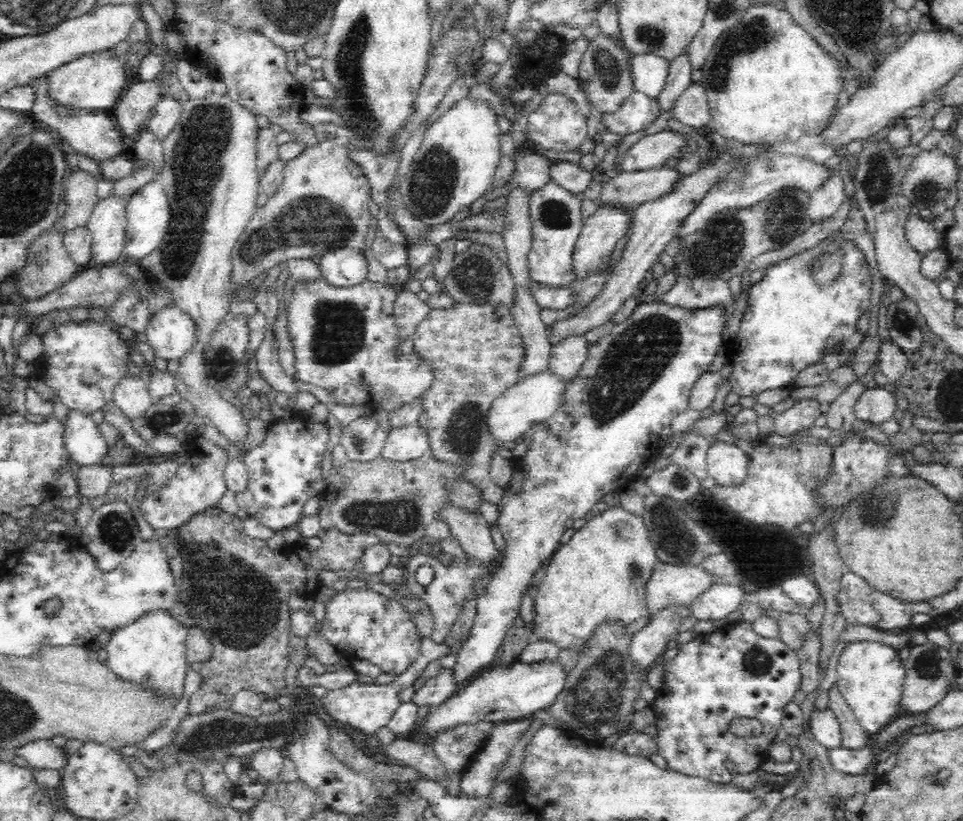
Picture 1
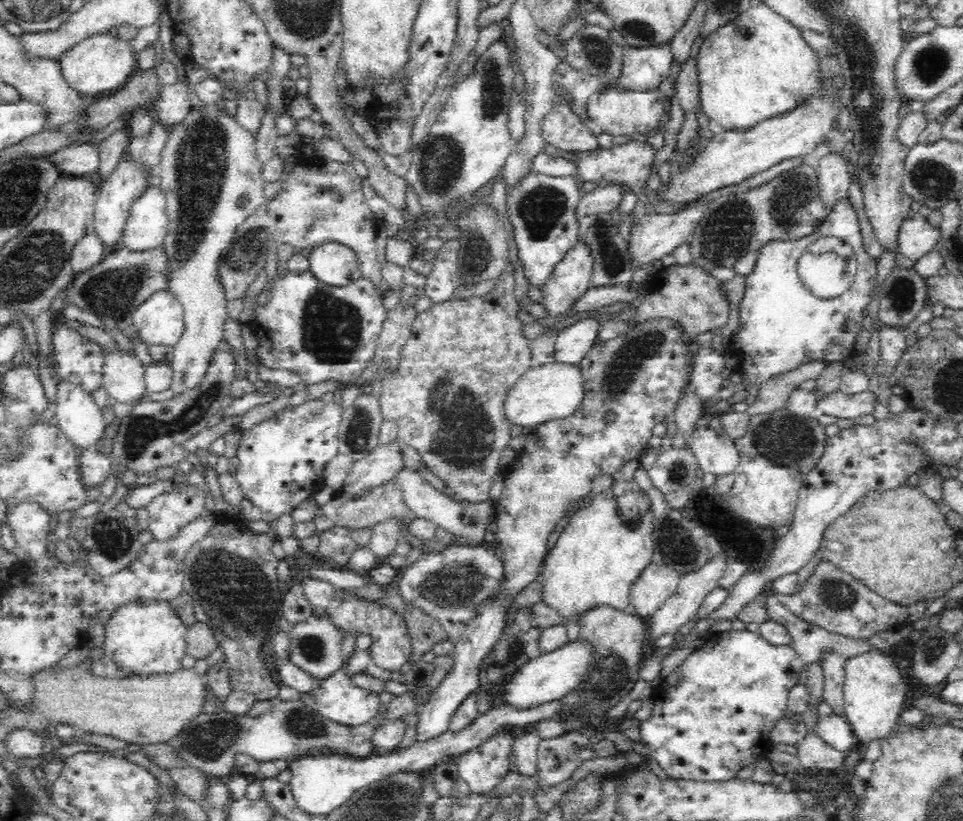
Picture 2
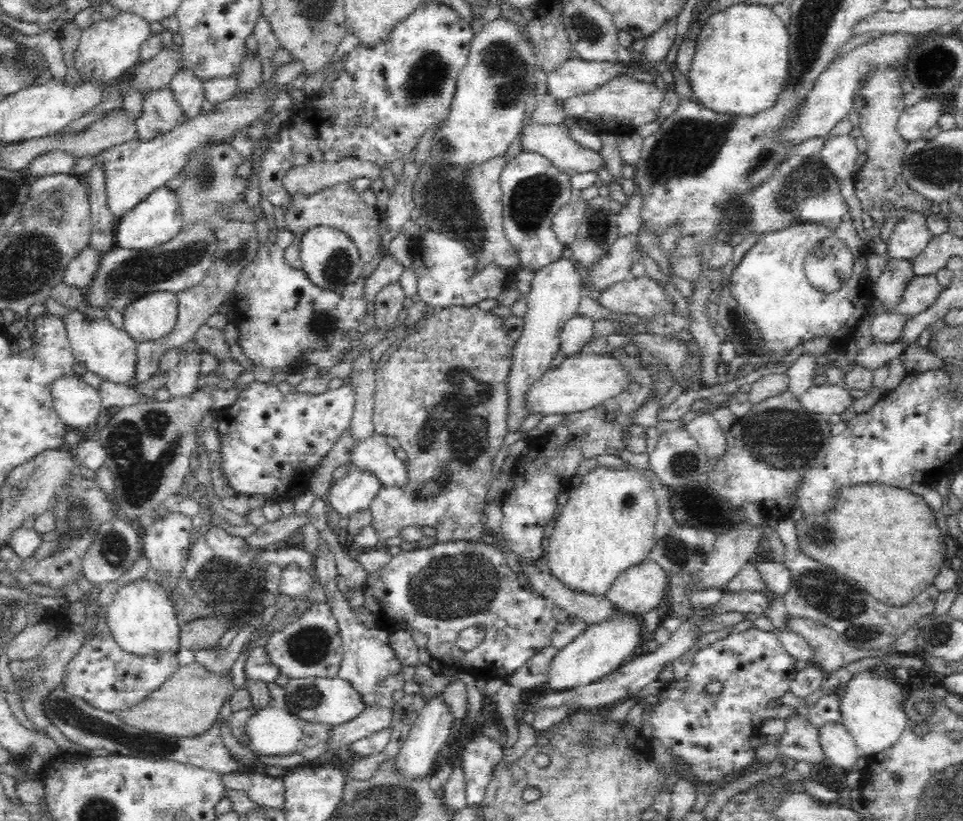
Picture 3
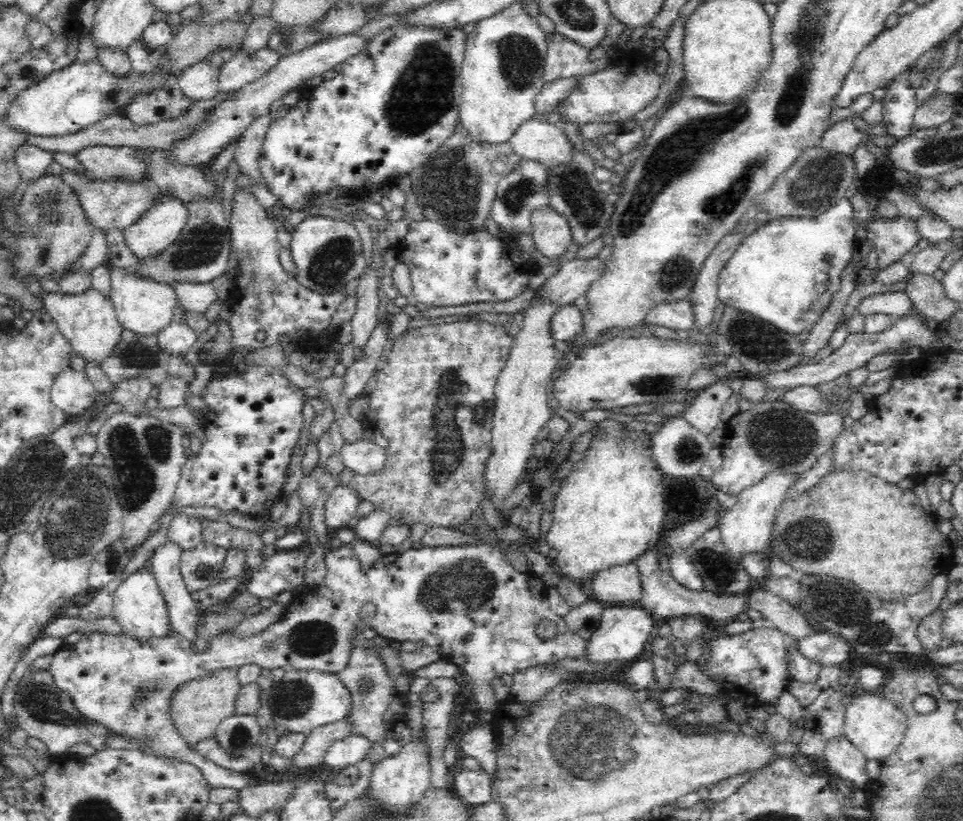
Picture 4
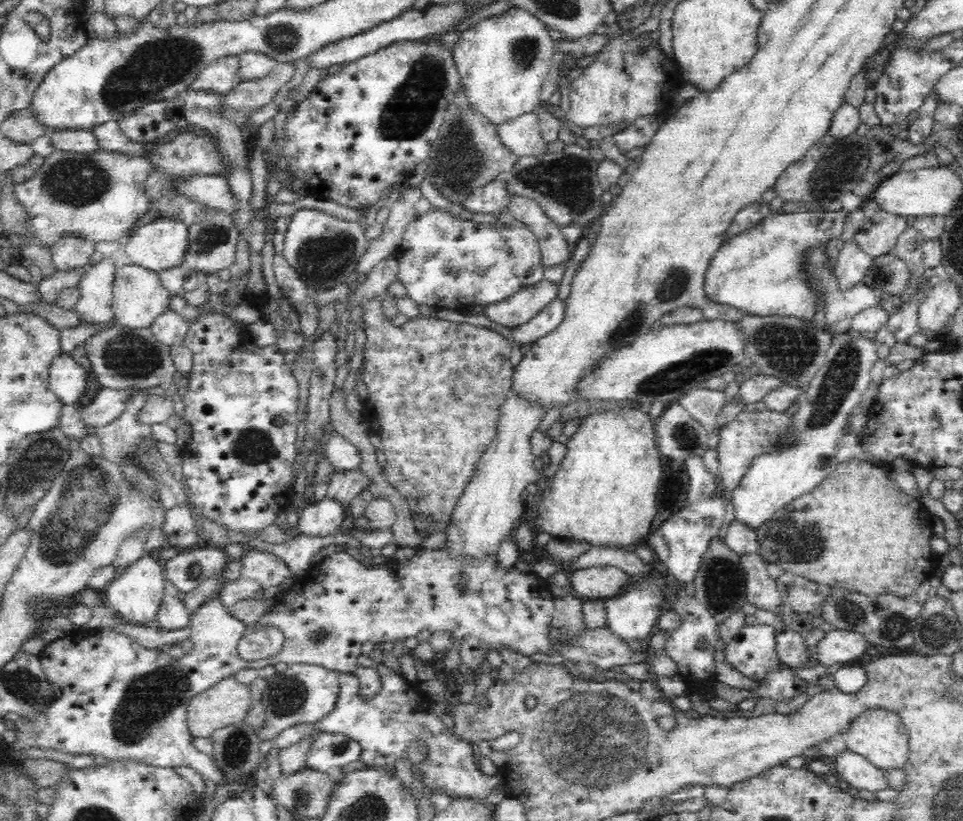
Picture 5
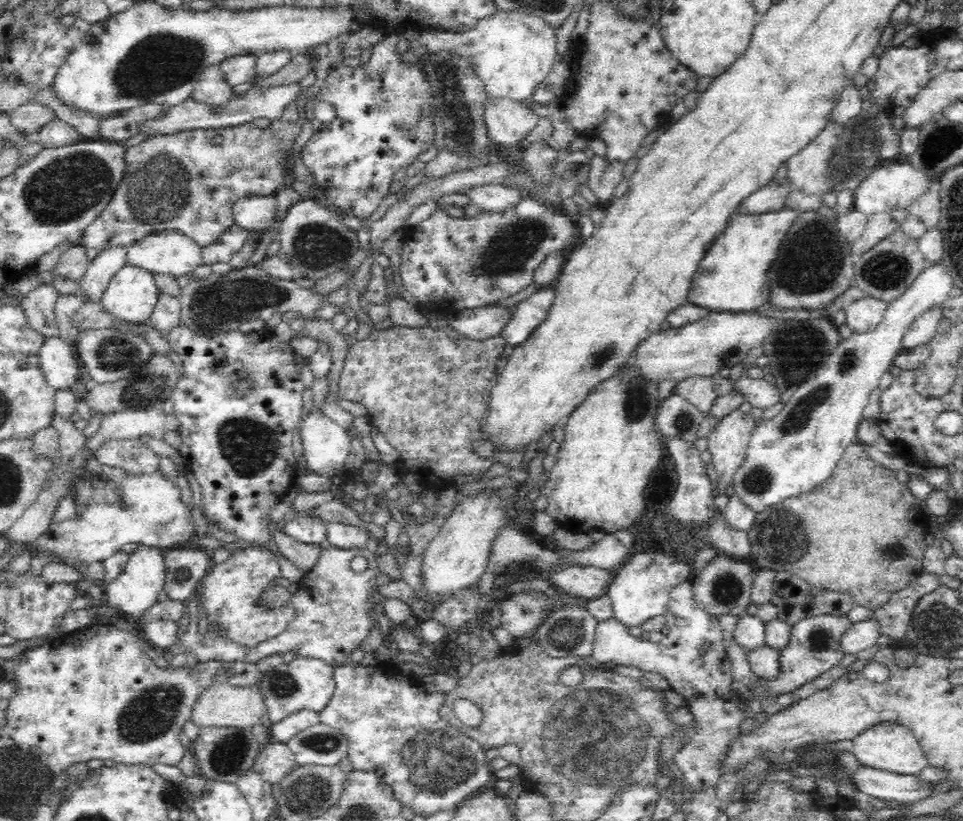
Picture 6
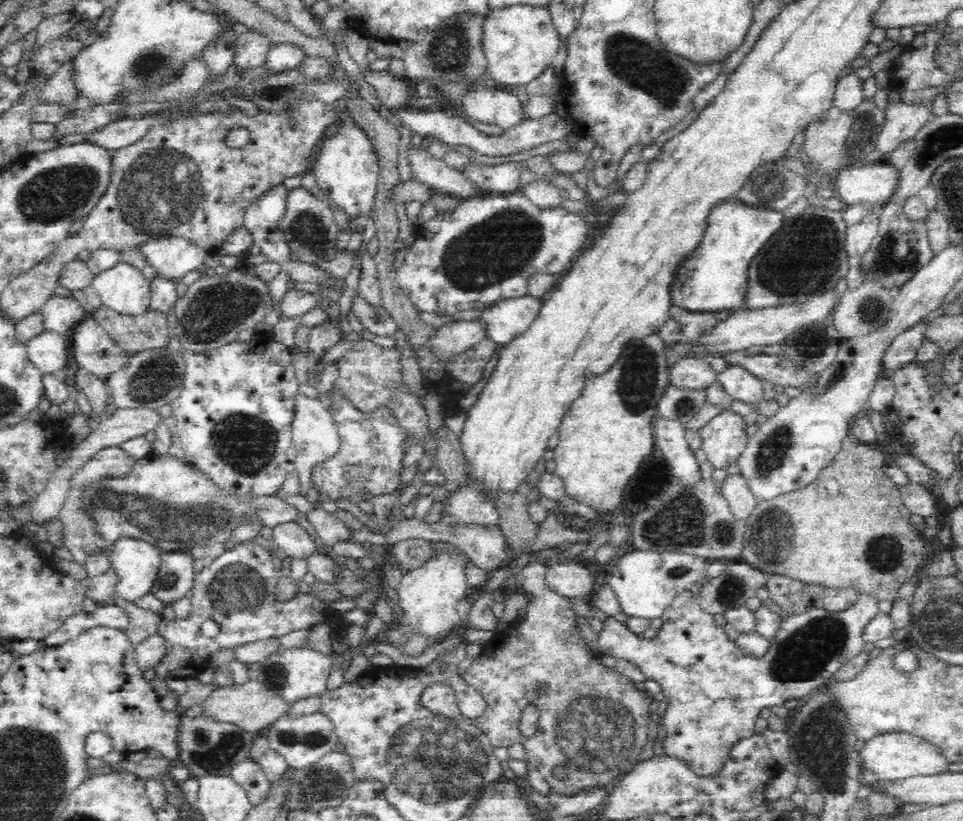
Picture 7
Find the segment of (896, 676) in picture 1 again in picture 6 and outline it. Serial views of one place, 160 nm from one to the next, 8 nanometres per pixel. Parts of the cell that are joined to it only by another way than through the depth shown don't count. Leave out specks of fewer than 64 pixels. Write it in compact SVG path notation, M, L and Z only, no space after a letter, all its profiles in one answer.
M878 725L868 729L860 736L852 739L852 750L863 767L884 770L894 774L920 774L924 768L932 765L929 754L922 748L921 742L902 725Z

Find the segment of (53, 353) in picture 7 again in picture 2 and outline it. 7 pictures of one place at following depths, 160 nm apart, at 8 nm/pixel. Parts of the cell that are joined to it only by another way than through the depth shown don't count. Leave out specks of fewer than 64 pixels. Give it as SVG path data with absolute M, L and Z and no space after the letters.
M58 376L56 384L56 414L59 428L70 437L79 449L92 448L102 436L105 422L102 419L101 406L91 397L90 391L70 379Z

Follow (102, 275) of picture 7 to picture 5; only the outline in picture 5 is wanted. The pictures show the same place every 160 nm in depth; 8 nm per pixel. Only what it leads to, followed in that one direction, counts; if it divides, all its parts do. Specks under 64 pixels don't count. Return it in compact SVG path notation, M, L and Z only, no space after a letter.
M123 261L115 272L111 310L113 319L118 321L119 326L129 328L147 328L169 308L169 292L161 284L156 273L143 269L141 266Z

